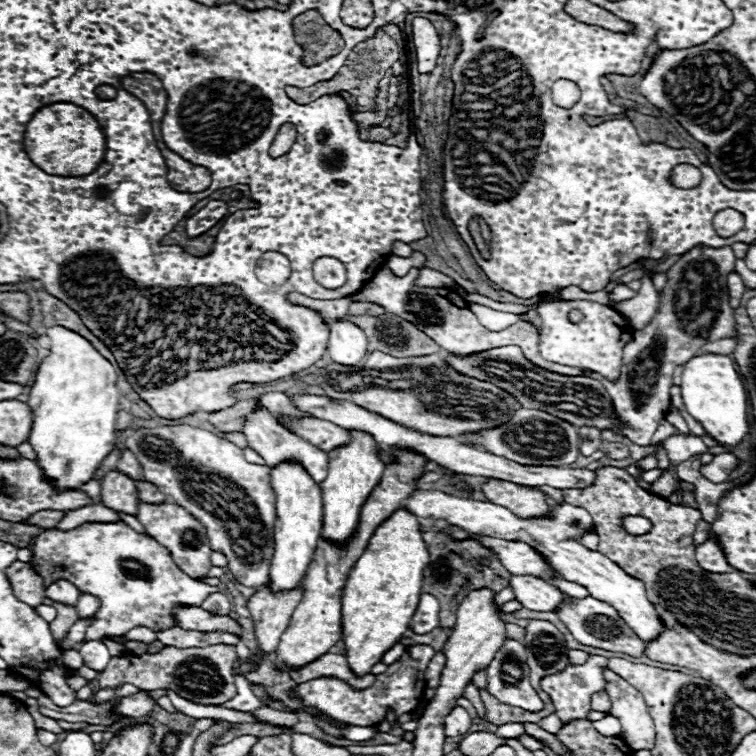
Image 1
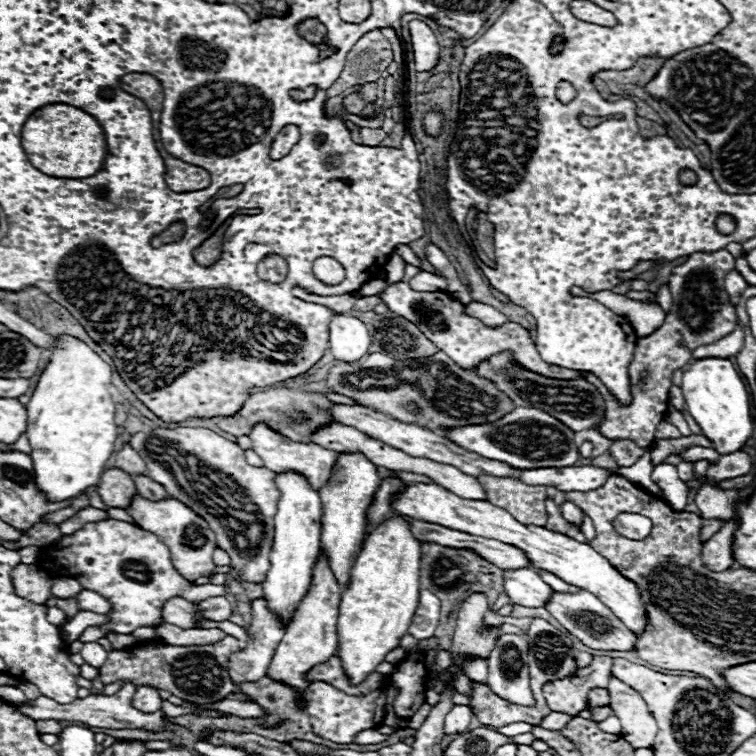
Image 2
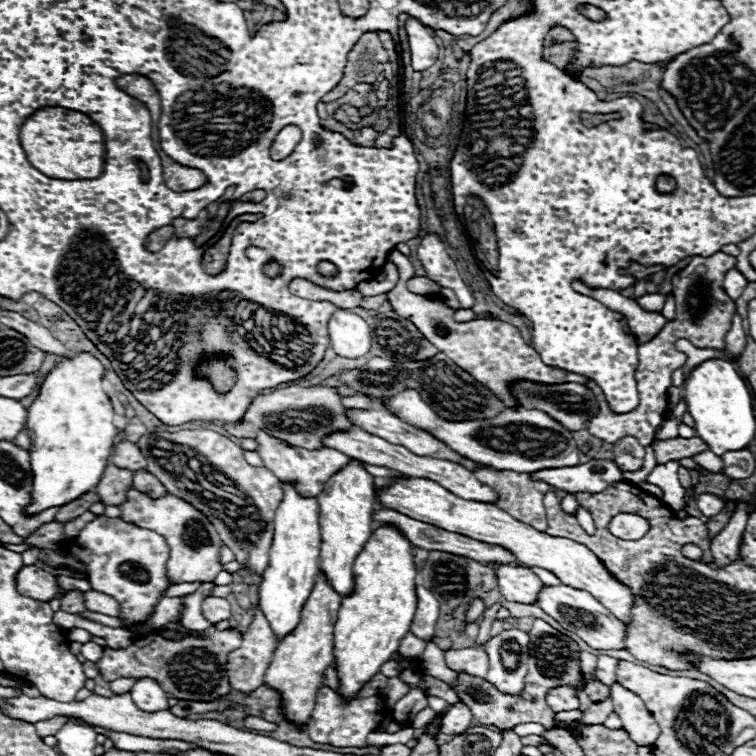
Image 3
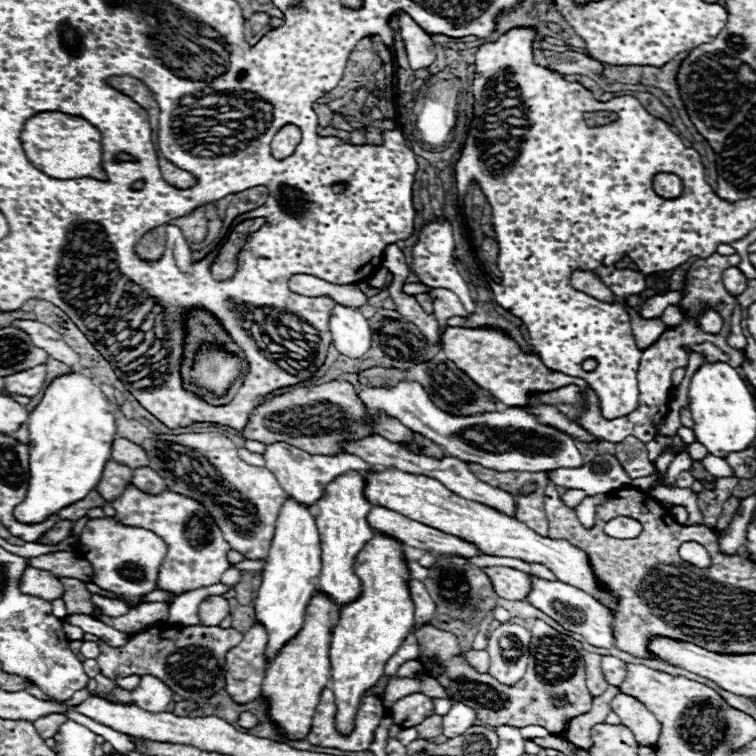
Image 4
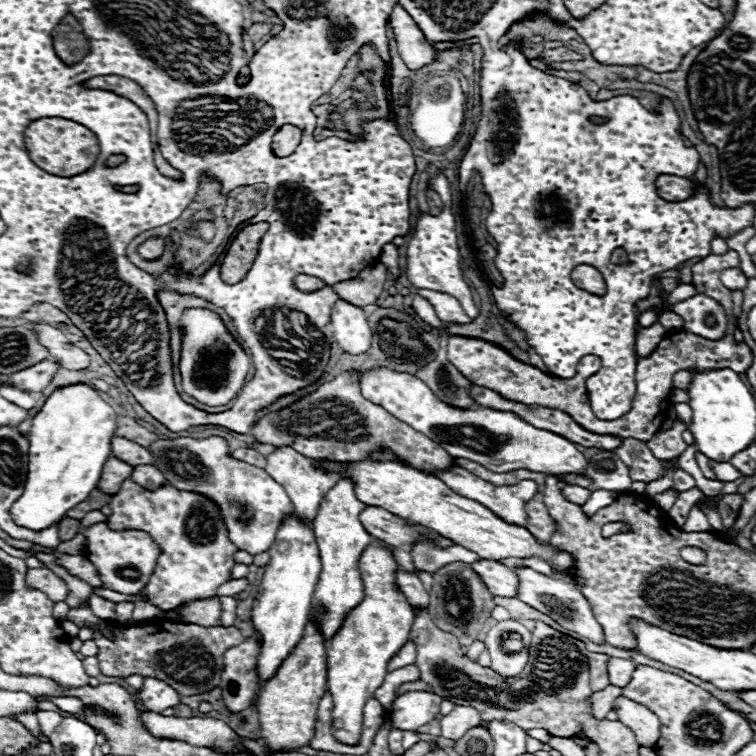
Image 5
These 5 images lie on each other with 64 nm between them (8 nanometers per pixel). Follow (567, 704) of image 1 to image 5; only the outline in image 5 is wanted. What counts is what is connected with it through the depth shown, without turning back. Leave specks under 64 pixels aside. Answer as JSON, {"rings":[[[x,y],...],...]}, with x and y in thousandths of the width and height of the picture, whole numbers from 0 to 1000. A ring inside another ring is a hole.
{"rings":[[[807,870],[804,873],[804,899],[810,907],[828,907],[836,897],[841,878],[825,870]]]}

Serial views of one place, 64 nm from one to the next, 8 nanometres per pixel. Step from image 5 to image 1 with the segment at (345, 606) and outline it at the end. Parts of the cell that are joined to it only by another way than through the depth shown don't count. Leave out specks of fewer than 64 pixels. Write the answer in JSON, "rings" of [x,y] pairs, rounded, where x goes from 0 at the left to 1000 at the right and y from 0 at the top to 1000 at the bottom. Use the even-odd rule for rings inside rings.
{"rings":[[[463,569],[463,587],[447,590],[434,598],[434,632],[423,640],[426,664],[429,664],[429,685],[426,685],[426,709],[442,717],[455,717],[466,709],[476,669],[487,661],[489,651],[500,643],[508,624],[508,611],[497,598],[497,582],[479,569]]]}

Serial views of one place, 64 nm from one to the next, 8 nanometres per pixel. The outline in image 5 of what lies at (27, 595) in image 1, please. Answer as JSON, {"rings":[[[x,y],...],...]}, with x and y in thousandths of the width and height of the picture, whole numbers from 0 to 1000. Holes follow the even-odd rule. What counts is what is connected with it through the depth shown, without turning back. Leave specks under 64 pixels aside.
{"rings":[[[37,751],[34,775],[58,783],[69,796],[85,796],[90,788],[87,772],[63,751]]]}

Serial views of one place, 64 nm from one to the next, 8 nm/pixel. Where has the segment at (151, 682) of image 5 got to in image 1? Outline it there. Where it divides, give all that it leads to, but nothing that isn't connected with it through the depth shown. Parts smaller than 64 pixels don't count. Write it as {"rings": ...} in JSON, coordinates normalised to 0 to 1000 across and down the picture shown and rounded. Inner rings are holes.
{"rings":[[[183,915],[177,921],[159,923],[151,934],[151,944],[167,947],[167,950],[188,950],[201,939],[201,934],[204,934],[204,926],[190,915]]]}

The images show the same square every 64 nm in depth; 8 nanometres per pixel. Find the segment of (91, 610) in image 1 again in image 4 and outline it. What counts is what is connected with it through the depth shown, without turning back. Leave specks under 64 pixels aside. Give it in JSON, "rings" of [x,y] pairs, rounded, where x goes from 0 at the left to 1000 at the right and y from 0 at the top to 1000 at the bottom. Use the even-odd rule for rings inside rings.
{"rings":[[[122,786],[122,799],[130,802],[135,807],[135,812],[140,812],[140,815],[161,815],[169,810],[169,802],[164,796],[151,794],[151,791],[140,791],[132,786]]]}

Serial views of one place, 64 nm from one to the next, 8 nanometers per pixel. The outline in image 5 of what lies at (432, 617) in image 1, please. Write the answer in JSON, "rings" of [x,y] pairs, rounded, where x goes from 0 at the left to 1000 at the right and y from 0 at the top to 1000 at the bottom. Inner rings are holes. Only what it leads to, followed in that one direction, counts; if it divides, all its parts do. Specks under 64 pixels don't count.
{"rings":[[[526,754],[526,772],[529,772],[529,778],[534,780],[540,796],[542,796],[550,807],[566,807],[566,802],[569,802],[569,788],[566,788],[566,783],[561,780],[561,775],[558,775],[558,770],[556,770],[553,762],[545,762],[545,759],[540,759],[540,757]]]}

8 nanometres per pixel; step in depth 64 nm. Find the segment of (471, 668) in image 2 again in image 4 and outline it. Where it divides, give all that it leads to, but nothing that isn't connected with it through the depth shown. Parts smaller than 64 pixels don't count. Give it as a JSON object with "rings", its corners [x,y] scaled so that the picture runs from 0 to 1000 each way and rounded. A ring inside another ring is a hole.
{"rings":[[[614,860],[611,868],[614,868],[614,873],[616,873],[627,886],[646,889],[648,870],[646,870],[646,862],[643,862],[643,860]]]}

